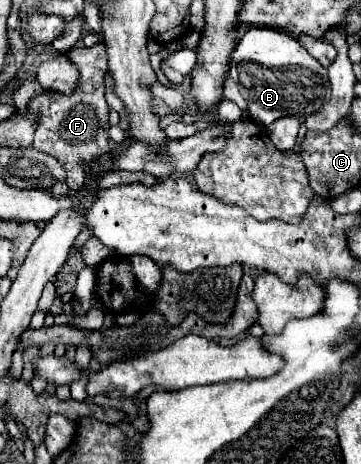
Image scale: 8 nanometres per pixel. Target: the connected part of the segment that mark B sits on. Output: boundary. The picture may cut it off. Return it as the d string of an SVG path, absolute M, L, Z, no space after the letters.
M253 27L245 31L243 39L239 41L239 51L231 53L229 75L247 89L241 91L241 95L249 103L249 115L265 127L287 115L303 119L319 111L331 97L327 69L315 57L311 57L293 35L273 29Z

